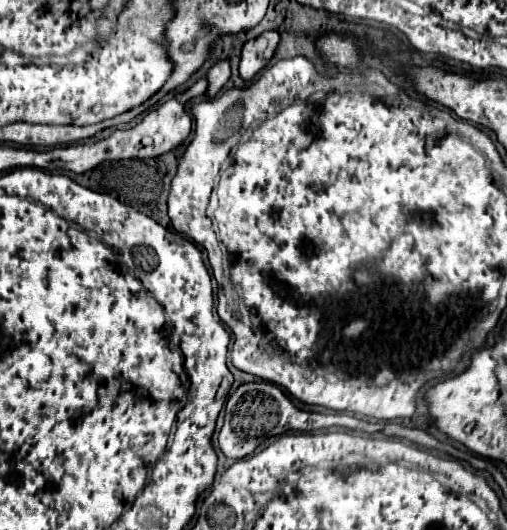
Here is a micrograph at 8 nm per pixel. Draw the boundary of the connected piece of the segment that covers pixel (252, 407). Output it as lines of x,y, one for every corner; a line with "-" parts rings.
259,381
259,383
245,383
241,385
227,401
225,405
225,423
219,433
219,447
225,457
231,459
243,459
251,455
259,447
259,439
271,439
275,435
287,433
287,431
317,431
317,429
329,429
329,427
343,427
351,431
363,431
363,421
351,417
351,415
339,415
339,413
307,413
291,405
287,395
273,383

